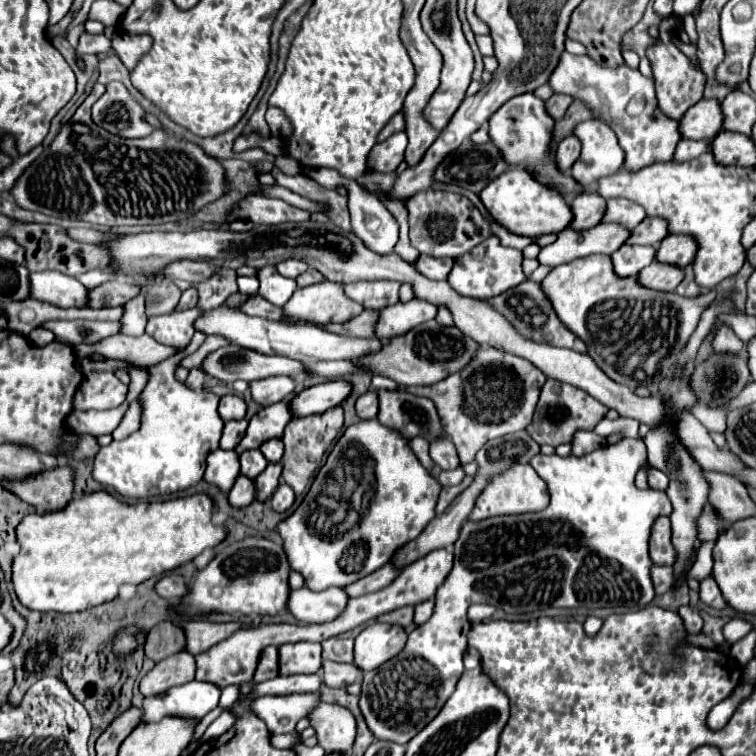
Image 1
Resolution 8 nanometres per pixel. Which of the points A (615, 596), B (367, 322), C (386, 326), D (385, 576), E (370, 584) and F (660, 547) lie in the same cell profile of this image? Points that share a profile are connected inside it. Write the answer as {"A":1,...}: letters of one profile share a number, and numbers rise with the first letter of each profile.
{"A":1,"B":2,"C":3,"D":4,"E":4,"F":5}

